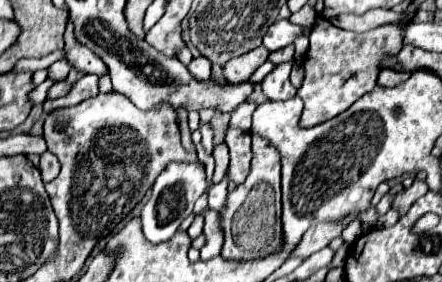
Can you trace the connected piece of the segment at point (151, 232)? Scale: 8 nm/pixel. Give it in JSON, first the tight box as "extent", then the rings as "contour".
{"extent":[142,162,228,244],"contour":[[[178,162],[168,164],[160,172],[160,176],[156,178],[156,182],[152,186],[152,196],[146,202],[146,206],[142,208],[142,228],[144,228],[144,236],[150,242],[154,242],[154,244],[160,244],[160,242],[166,242],[168,238],[172,238],[178,232],[182,220],[188,214],[192,214],[194,202],[198,200],[200,194],[208,194],[208,207],[210,209],[216,211],[222,210],[228,195],[228,182],[228,170],[220,183],[208,187],[204,168],[198,162],[194,162],[194,164],[178,164]]]}

